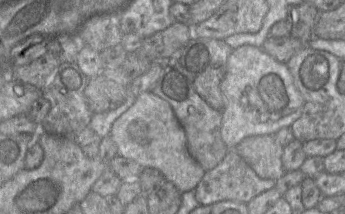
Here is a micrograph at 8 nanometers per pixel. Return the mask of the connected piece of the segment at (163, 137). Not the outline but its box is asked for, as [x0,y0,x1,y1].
[110,92,205,193]

